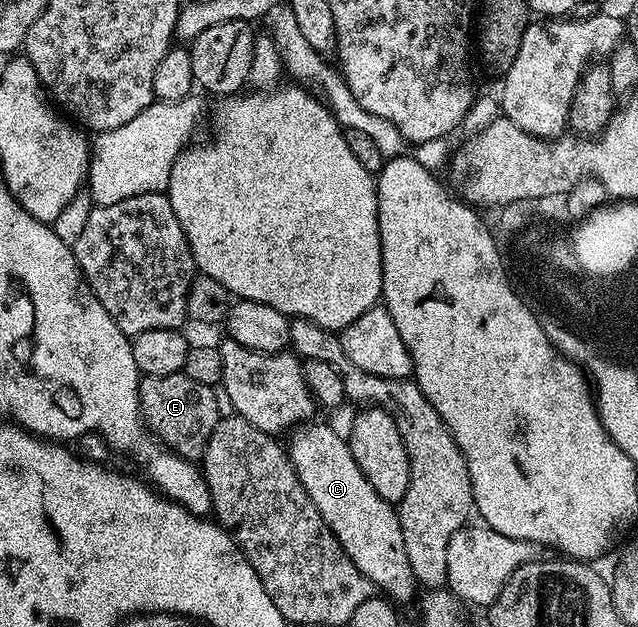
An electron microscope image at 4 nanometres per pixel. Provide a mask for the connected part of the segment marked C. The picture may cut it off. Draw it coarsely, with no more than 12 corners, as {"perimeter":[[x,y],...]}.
{"perimeter":[[317,421],[288,435],[289,463],[355,568],[411,601],[397,506],[348,441]]}

